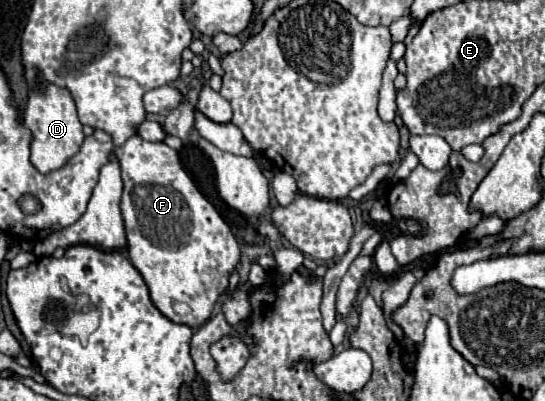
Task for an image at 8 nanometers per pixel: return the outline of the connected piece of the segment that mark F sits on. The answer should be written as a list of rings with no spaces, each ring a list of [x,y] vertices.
[[[132,135],[122,147],[116,149],[116,155],[120,159],[122,167],[122,181],[124,181],[124,195],[122,195],[122,219],[128,239],[128,259],[140,267],[140,265],[164,265],[166,275],[176,279],[176,285],[182,289],[180,303],[182,305],[162,305],[162,315],[168,317],[174,323],[188,325],[188,327],[200,327],[204,321],[210,319],[212,309],[220,295],[228,287],[228,277],[232,269],[240,261],[240,247],[234,237],[231,227],[222,219],[222,215],[214,209],[214,205],[196,189],[194,181],[188,177],[188,173],[182,169],[178,153],[170,149],[164,143],[150,143],[144,141],[138,135]]]

